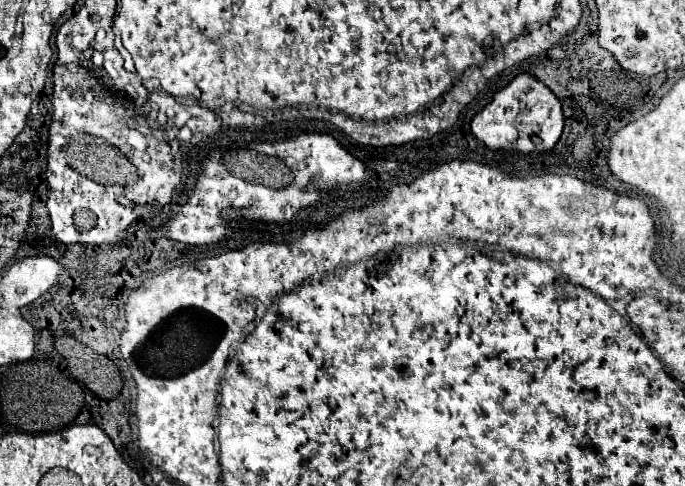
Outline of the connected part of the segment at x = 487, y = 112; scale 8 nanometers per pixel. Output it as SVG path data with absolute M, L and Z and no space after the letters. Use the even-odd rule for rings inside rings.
M522 73L512 79L504 89L496 91L492 101L474 115L472 133L490 149L508 149L520 153L542 153L550 151L562 135L564 117L558 97L532 73ZM532 137L540 137L540 145Z

